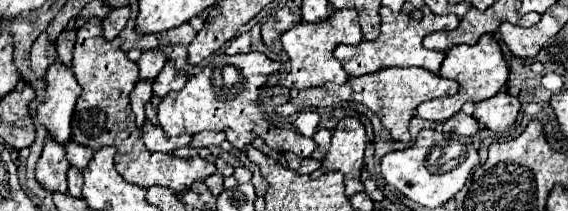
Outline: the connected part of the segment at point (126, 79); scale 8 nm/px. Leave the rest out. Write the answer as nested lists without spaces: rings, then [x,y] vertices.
[[[89,20],[79,28],[77,44],[73,50],[73,72],[83,88],[83,94],[75,106],[71,138],[93,150],[101,150],[103,146],[115,146],[115,168],[127,182],[143,188],[163,186],[173,192],[181,192],[187,190],[193,182],[205,180],[207,176],[217,172],[213,162],[203,160],[199,156],[185,160],[173,154],[149,152],[145,148],[141,130],[137,128],[135,116],[129,106],[129,94],[139,80],[139,68],[135,62],[127,58],[127,54],[121,48],[113,46],[103,36],[101,20]]]

